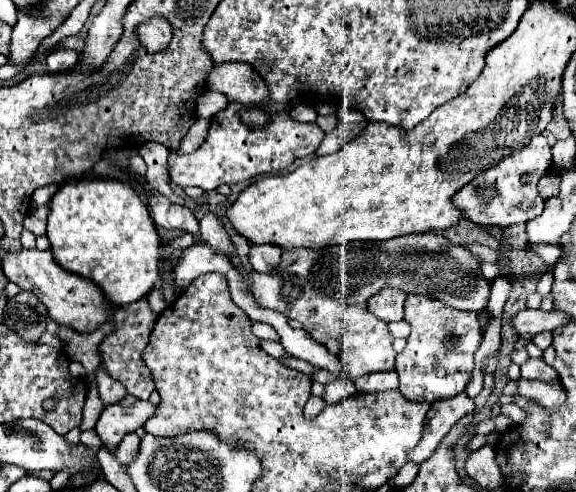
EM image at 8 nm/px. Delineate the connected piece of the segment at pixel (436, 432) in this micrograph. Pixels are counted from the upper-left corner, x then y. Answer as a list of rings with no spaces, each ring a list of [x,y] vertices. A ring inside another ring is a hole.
[[[465,392],[459,394],[457,398],[433,402],[425,418],[423,438],[419,440],[415,448],[407,452],[407,462],[421,464],[425,458],[429,458],[429,454],[433,454],[441,438],[451,430],[451,426],[459,422],[465,414],[471,414],[471,412],[475,412],[475,404]]]

